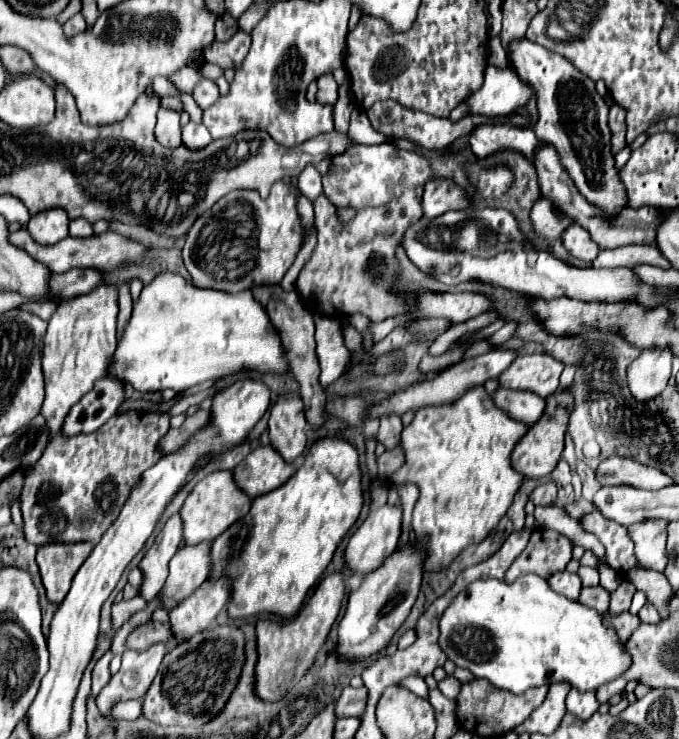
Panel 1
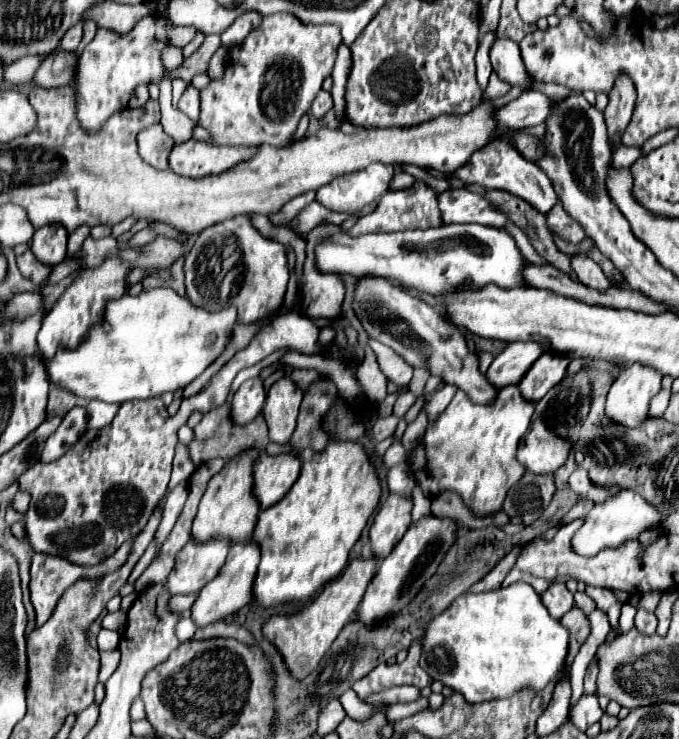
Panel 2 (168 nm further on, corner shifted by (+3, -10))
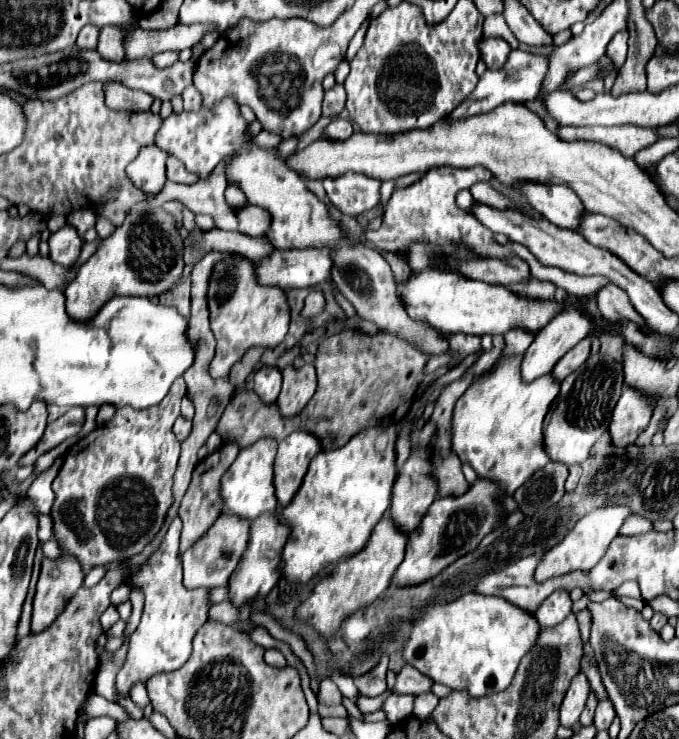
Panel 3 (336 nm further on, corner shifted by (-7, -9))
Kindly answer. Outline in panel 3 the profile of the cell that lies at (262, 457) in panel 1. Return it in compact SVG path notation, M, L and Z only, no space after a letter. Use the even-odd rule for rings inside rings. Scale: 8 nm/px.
M308 432L290 434L278 444L278 454L274 460L274 488L280 506L288 506L318 450L320 444Z

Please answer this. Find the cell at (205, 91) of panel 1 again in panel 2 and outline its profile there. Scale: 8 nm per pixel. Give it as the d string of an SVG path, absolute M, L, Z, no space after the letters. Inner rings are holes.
M188 85L184 95L180 97L180 103L178 103L178 109L182 113L186 113L190 119L198 121L198 115L200 115L200 103L198 103L198 89Z

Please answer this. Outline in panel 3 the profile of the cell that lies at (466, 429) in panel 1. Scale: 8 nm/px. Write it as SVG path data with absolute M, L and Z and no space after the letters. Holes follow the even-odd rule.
M522 356L502 360L492 376L484 376L458 398L452 412L452 452L462 464L472 466L478 478L496 482L506 494L514 494L538 468L550 462L544 452L542 422L560 390L550 374L522 382L520 362Z

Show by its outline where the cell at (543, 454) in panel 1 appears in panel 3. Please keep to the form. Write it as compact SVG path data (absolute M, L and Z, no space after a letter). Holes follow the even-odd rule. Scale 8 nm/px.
M604 354L590 356L576 372L572 372L560 384L560 392L554 398L544 422L544 446L550 460L574 466L582 464L588 458L590 448L598 438L598 428L608 424L612 406L616 406L622 386L624 386L622 364Z

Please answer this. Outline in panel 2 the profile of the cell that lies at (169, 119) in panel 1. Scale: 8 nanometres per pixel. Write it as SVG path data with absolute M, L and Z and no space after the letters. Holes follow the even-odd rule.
M160 123L138 135L138 153L154 169L168 169L170 147L174 147L174 139L164 133Z

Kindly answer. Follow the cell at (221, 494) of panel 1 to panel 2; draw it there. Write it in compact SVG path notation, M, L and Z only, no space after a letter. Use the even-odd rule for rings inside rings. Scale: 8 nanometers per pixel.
M242 451L226 463L226 467L208 481L208 489L200 499L198 515L192 525L192 539L210 539L210 535L230 535L230 541L248 539L256 527L260 503L252 493L252 465L258 457L258 451Z

